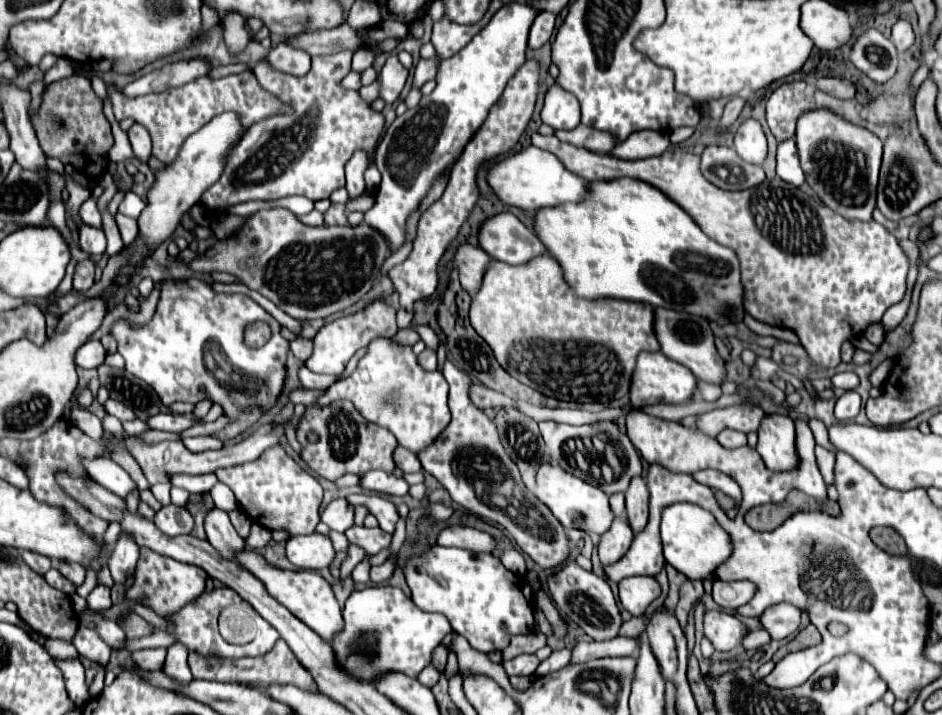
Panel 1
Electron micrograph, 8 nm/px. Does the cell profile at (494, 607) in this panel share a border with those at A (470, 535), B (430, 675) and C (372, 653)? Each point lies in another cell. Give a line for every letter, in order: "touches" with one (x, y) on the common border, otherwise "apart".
A: touches (464, 549)
B: apart
C: touches (432, 611)

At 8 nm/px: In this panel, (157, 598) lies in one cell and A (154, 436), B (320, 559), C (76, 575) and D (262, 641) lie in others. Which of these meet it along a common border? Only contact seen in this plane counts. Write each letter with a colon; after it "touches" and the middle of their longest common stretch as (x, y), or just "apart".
A: apart
B: apart
C: apart
D: touches (187, 603)

